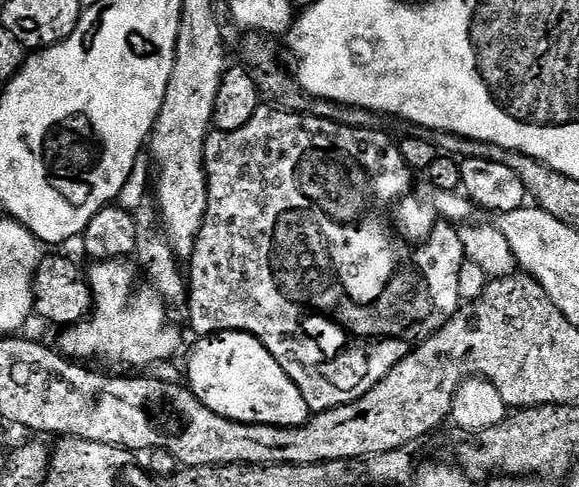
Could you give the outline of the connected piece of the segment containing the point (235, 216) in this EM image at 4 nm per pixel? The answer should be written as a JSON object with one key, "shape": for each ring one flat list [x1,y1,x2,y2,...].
{"shape":[[261,106,257,114,241,126,241,130,216,131,207,141,207,213,189,258,191,328,199,338,221,332,247,332,256,336,267,347,269,354,273,354,281,370,285,370,285,374,289,374,291,381,299,387,312,413,361,399,368,390,377,386,377,382,381,382,381,378,385,378,385,374,389,374,389,370,393,370,393,366,397,366,397,362,404,360,417,345,441,330,461,306,459,279,465,257,458,231,450,223,436,223,430,236,418,245,419,250,410,252,406,248,408,245,397,235,392,221,387,221,387,211,391,207,394,209,412,191,413,169,402,156,400,145,395,140,391,141,389,133,379,131,378,127,350,128,314,114,283,112,280,108]]}

